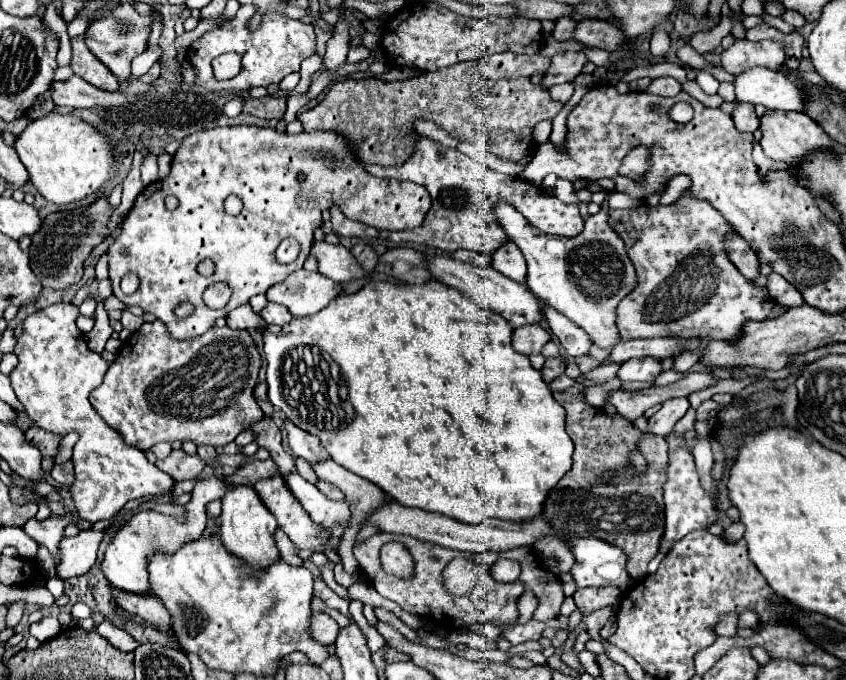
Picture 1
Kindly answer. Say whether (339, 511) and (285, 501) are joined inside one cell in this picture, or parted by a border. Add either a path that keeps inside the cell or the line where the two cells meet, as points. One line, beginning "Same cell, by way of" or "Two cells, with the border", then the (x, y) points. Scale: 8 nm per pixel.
Two cells, with the border (284, 475), (286, 487), (289, 487), (295, 498), (299, 500), (301, 506), (311, 517), (311, 520), (322, 527)

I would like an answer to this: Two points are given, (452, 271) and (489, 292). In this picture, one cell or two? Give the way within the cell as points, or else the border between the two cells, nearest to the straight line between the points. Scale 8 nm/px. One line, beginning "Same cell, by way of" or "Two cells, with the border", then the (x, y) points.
Same cell, by way of (466, 278)

